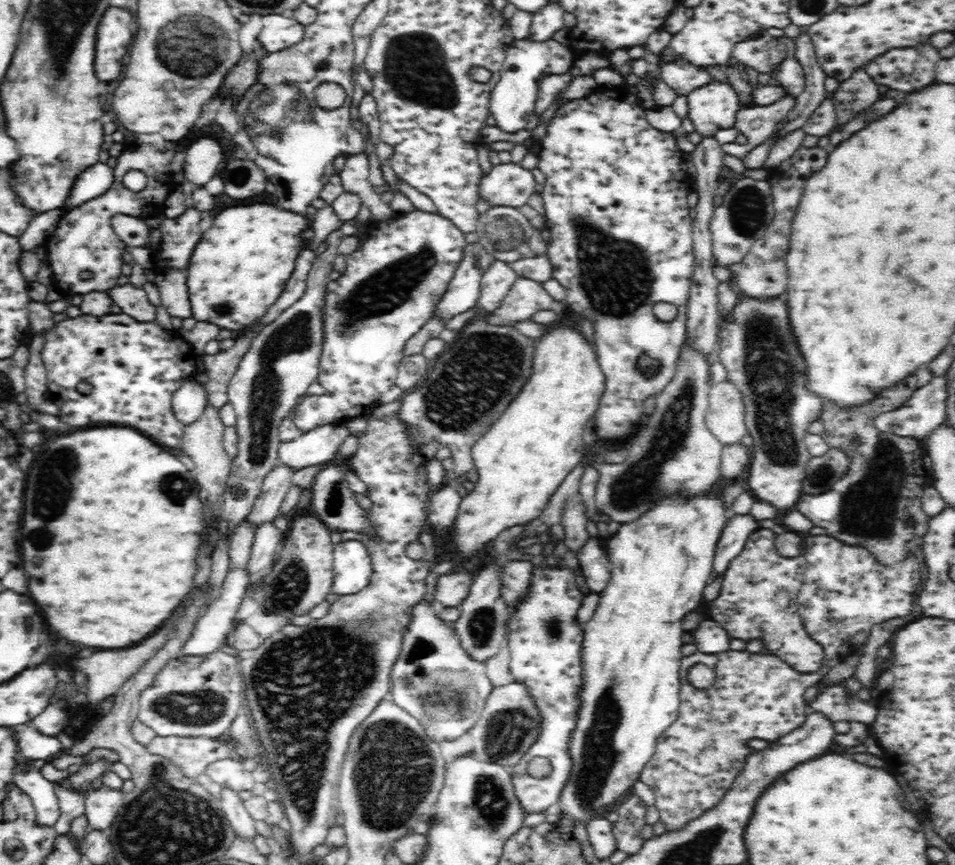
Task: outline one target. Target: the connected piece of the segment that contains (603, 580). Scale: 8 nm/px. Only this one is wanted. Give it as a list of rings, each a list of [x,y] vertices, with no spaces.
[[[589,536],[588,542],[578,551],[580,569],[592,593],[600,593],[612,576],[612,562],[598,544],[598,538]]]

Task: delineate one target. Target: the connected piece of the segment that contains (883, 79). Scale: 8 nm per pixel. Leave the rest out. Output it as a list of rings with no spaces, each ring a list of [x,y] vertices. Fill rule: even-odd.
[[[930,44],[916,49],[896,48],[878,56],[863,69],[877,84],[890,89],[912,93],[934,82],[938,61],[938,49]]]

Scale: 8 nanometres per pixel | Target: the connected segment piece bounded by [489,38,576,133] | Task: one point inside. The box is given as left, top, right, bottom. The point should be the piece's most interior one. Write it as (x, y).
(512, 101)

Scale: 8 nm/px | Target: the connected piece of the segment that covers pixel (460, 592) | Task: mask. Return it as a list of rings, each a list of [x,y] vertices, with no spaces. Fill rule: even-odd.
[[[462,570],[440,574],[435,581],[434,600],[448,608],[457,607],[466,598],[472,581],[473,577]]]

